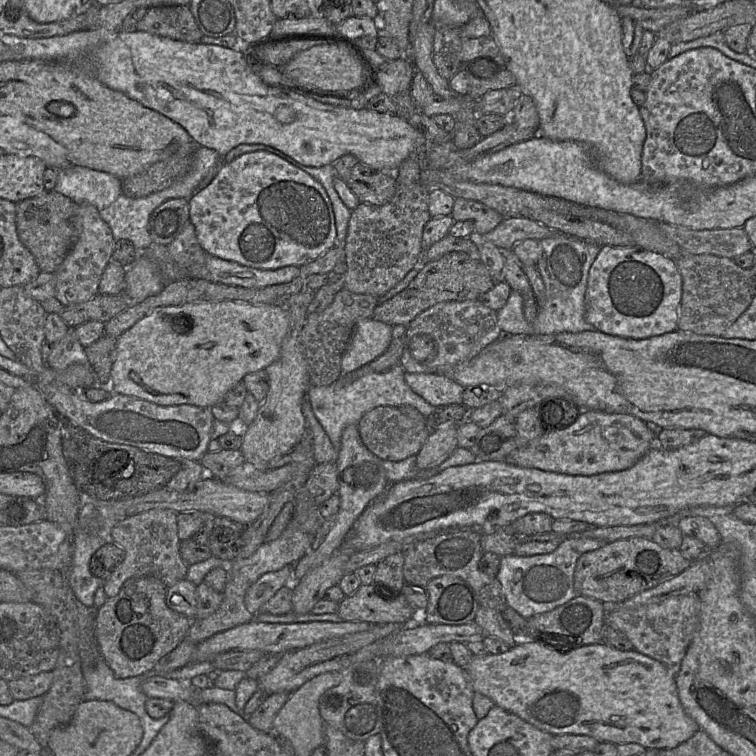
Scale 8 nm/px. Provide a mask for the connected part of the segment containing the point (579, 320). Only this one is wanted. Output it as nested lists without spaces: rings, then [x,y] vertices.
[[[566,234],[544,238],[540,240],[540,244],[542,253],[537,263],[537,269],[545,284],[544,303],[538,309],[536,319],[528,322],[523,314],[521,295],[512,291],[506,304],[497,311],[498,325],[503,335],[547,335],[595,330],[585,320],[585,294],[589,270],[598,256],[601,246]]]

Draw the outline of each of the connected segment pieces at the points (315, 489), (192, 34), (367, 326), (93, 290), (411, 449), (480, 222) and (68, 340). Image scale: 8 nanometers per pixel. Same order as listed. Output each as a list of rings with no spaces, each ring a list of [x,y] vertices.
[[[336,462],[316,464],[309,473],[305,488],[318,507],[334,493],[338,493]]]
[[[187,5],[151,7],[135,29],[188,43],[200,42],[203,37]]]
[[[372,317],[357,322],[343,354],[342,374],[353,373],[382,355],[392,342],[392,326]]]
[[[80,204],[74,217],[75,241],[64,261],[54,272],[55,297],[65,306],[90,300],[98,294],[102,274],[112,259],[116,240],[109,225],[101,218],[99,210],[91,204]]]
[[[378,406],[365,413],[358,424],[363,444],[381,460],[401,461],[417,455],[431,429],[426,421],[416,421],[394,406]]]
[[[464,198],[455,199],[451,217],[455,222],[471,222],[474,225],[476,237],[492,231],[505,219],[498,211],[485,204]]]
[[[72,328],[51,346],[46,365],[52,369],[63,370],[72,364],[88,364],[85,347],[79,342]]]

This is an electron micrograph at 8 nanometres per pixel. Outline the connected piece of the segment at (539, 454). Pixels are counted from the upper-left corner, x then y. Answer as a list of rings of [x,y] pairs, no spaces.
[[[581,410],[576,421],[568,427],[544,432],[528,445],[516,448],[503,461],[524,468],[568,475],[593,475],[628,469],[655,445],[655,432],[643,420],[628,414],[606,413],[596,410]]]

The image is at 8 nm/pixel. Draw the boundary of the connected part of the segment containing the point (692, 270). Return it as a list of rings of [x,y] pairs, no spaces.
[[[684,253],[675,259],[682,277],[682,298],[677,330],[721,336],[749,307],[754,298],[751,268],[739,267],[733,259],[712,254]]]

